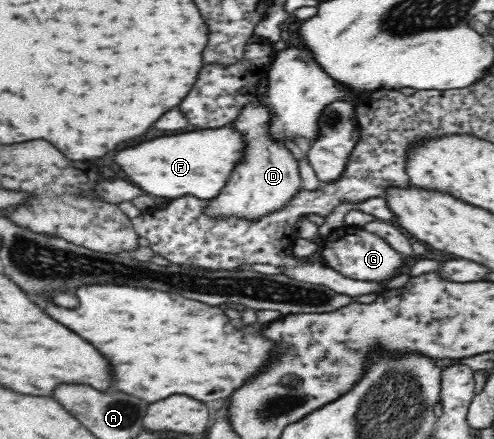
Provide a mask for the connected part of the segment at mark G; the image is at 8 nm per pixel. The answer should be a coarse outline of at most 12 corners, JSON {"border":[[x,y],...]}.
{"border":[[343,225],[319,249],[327,267],[388,282],[412,260],[380,236]]}

